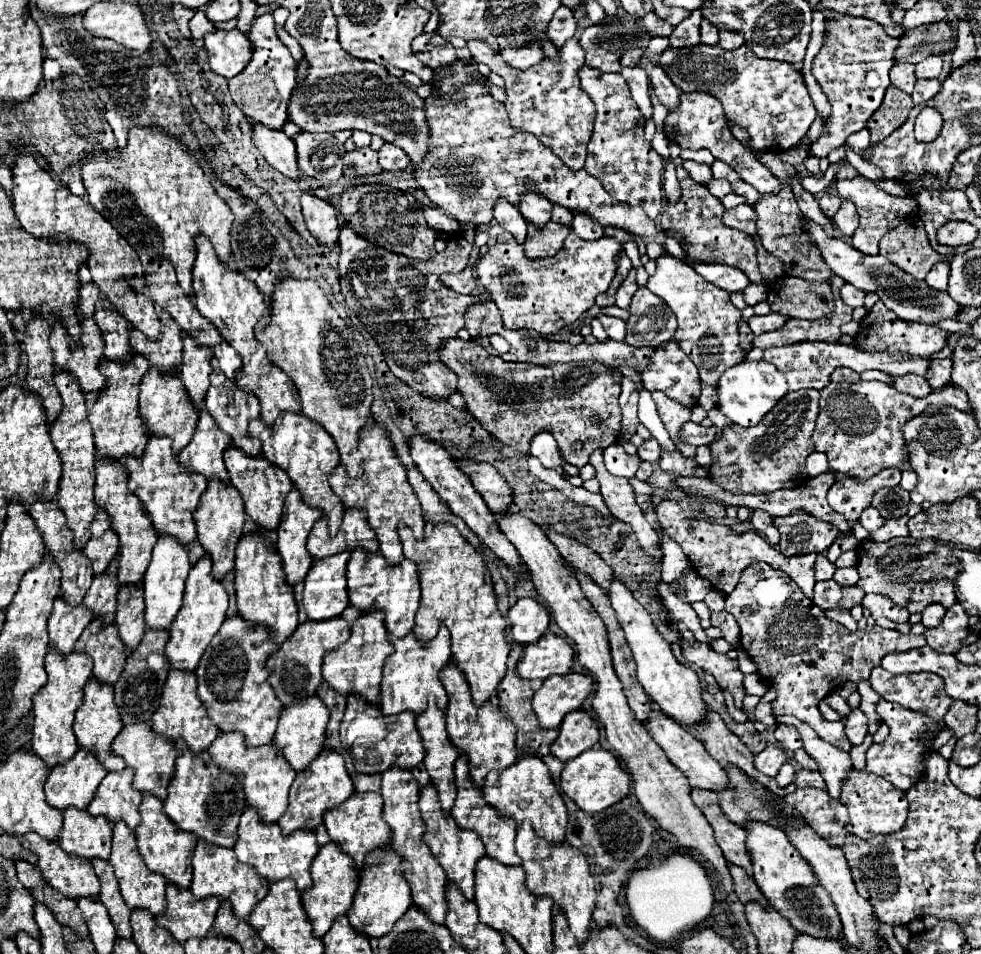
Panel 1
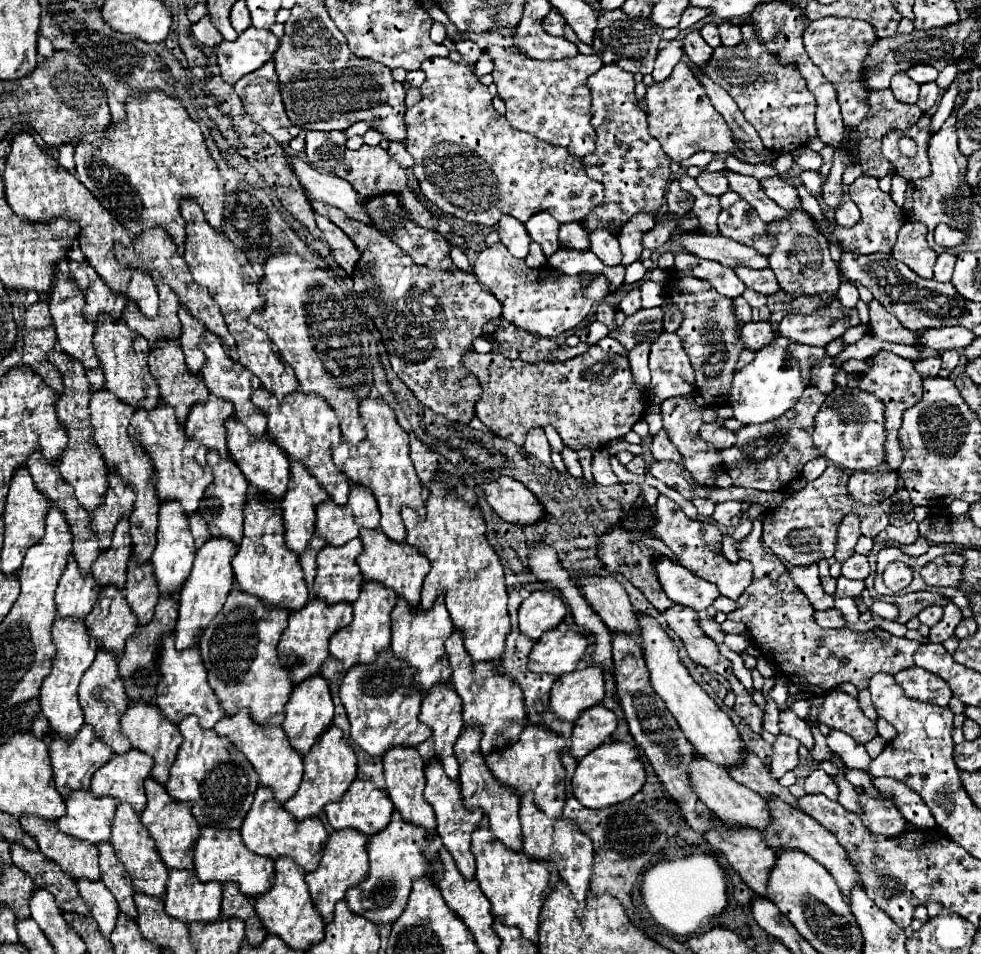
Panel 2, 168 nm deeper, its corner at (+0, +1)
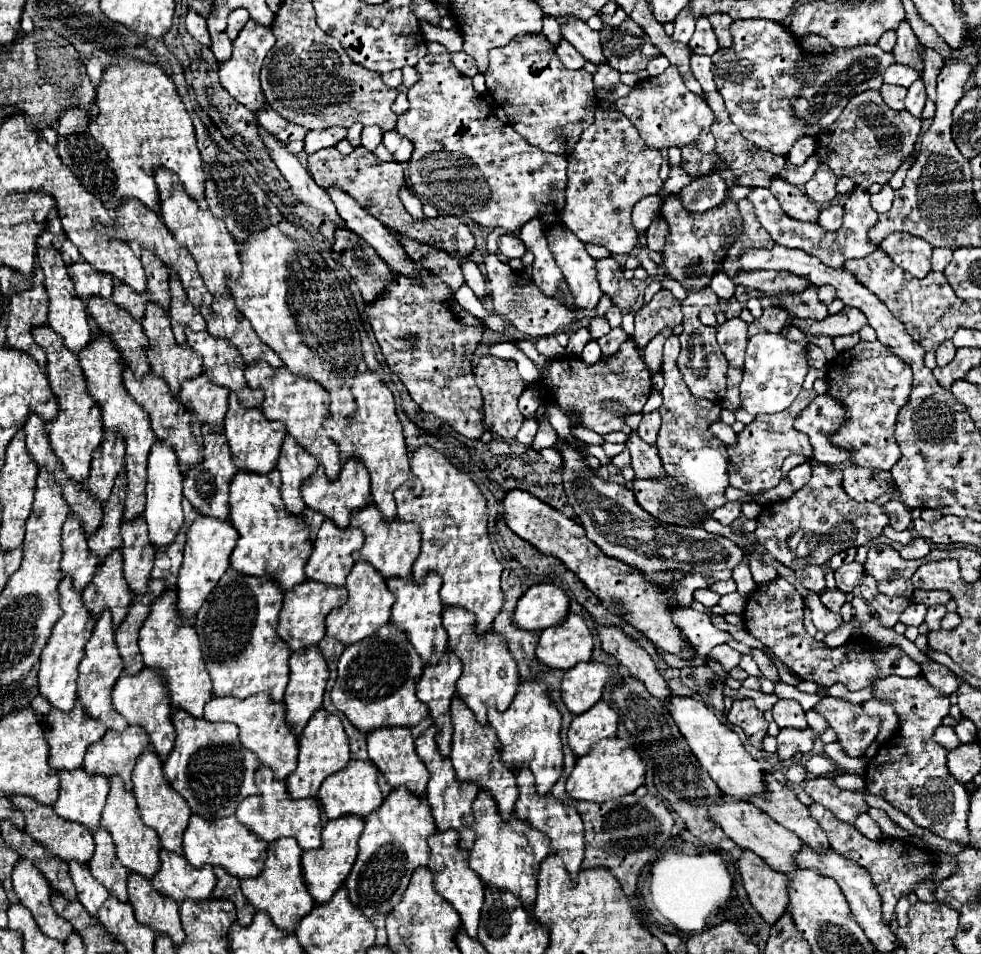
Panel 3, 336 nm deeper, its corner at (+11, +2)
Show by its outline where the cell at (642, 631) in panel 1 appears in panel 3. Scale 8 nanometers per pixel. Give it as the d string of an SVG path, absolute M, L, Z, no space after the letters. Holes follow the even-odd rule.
M671 694L667 710L673 716L679 732L687 740L691 752L699 760L701 768L709 772L709 776L717 782L717 786L721 788L723 794L729 794L729 796L739 798L739 800L749 800L755 794L765 794L761 766L743 748L739 736L735 732L731 732L729 726L721 724L719 718L703 702L689 698L689 696Z

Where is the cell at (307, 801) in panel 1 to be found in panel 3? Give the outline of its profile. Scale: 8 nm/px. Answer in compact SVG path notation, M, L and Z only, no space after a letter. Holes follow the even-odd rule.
M323 708L317 710L317 714L313 714L311 722L305 726L305 730L299 736L299 764L297 770L291 772L291 776L287 778L287 794L293 800L299 798L311 798L317 796L317 790L321 786L321 782L343 770L345 764L349 764L349 740L347 734L341 726L341 720L335 714L327 714Z

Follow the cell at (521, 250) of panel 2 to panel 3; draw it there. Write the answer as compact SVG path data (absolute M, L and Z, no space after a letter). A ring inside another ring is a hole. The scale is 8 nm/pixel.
M503 234L499 236L499 252L503 256L507 256L509 260L511 258L521 258L521 254L525 252L525 244L517 238L517 236L511 236L511 234Z

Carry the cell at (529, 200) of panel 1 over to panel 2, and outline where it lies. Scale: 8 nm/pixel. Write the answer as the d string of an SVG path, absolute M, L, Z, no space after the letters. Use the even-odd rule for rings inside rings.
M542 211L538 215L532 215L532 219L528 219L528 223L526 223L526 231L532 237L532 241L536 241L542 247L546 257L554 255L560 249L558 223L546 211Z

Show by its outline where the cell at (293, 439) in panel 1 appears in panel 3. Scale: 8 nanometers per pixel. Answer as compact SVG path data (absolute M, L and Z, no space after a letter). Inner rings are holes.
M257 362L255 366L247 366L245 368L245 380L247 380L247 386L251 390L263 390L265 402L263 402L261 410L263 410L265 418L267 420L279 420L281 424L285 424L287 434L291 438L295 438L295 442L307 454L311 454L313 458L317 458L319 464L323 464L325 476L329 480L337 480L337 476L341 474L339 450L337 450L337 446L333 446L333 442L329 442L329 438L325 438L321 434L323 420L329 416L329 394L327 394L327 390L317 386L317 382L313 382L309 378L301 378L301 376L287 372L285 368L271 370L265 362Z

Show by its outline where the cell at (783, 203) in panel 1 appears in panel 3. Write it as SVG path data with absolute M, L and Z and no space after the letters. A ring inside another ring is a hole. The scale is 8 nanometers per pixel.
M809 284L805 290L801 292L781 292L777 294L777 300L781 302L781 306L785 310L789 310L793 316L797 318L811 318L811 320L823 320L829 316L827 306L821 304L819 296L817 296L817 286Z

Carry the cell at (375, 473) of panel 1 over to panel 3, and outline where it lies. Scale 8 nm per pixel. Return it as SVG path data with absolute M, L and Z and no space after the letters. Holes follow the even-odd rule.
M369 370L363 374L357 374L351 380L351 392L357 402L357 412L353 414L353 418L329 416L323 422L323 434L329 436L339 446L343 462L355 458L361 464L365 464L365 468L369 470L369 476L371 476L373 502L379 508L379 512L383 514L383 518L387 522L391 522L397 516L393 490L399 488L401 484L415 480L415 476L411 474L411 468L409 468L409 456L407 456L407 448L405 448L405 440L403 440L403 428L395 414L393 394L383 386L381 378Z

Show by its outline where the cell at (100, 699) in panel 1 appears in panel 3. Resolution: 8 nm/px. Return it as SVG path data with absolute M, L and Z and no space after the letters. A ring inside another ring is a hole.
M103 614L95 628L93 634L85 646L85 656L79 664L79 678L77 678L77 700L81 702L81 706L85 708L85 712L93 718L99 720L101 724L107 726L107 730L115 730L115 732L123 732L129 724L125 724L125 720L113 710L111 706L111 692L113 686L117 682L117 678L123 674L123 666L121 666L121 656L117 654L117 646L113 642L115 630L111 624L109 614Z

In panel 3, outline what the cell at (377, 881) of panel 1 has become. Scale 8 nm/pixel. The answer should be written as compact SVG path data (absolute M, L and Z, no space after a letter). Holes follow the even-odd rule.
M405 786L391 790L383 804L365 818L365 830L359 838L359 856L349 878L345 878L353 906L369 918L373 914L391 912L401 902L413 870L429 860L427 838L433 836L433 832L437 832L437 828L433 826L433 818L429 818L425 798L413 798Z

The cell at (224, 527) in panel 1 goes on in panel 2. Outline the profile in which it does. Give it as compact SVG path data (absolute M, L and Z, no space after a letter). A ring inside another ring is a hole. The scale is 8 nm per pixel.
M208 451L206 457L208 457L208 465L214 471L214 481L204 491L204 499L200 501L200 513L204 515L212 537L222 535L222 537L228 537L230 541L234 541L238 545L242 541L242 521L244 521L248 483L244 479L242 471L236 467L236 463L232 463L232 457L220 459L220 455L216 455L216 451Z

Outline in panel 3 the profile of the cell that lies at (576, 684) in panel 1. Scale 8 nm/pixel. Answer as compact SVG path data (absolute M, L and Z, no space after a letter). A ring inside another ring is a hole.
M581 662L565 672L561 680L561 700L571 714L583 714L601 700L603 686L611 676L611 668L599 662Z

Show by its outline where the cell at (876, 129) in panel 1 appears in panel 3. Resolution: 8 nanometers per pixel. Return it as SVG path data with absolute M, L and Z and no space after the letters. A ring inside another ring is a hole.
M865 90L849 100L841 116L831 124L829 134L819 138L817 156L827 162L829 168L841 178L849 176L855 184L869 188L871 184L887 184L893 172L913 152L921 130L921 120L907 110L895 112L885 106L883 98L875 90Z

